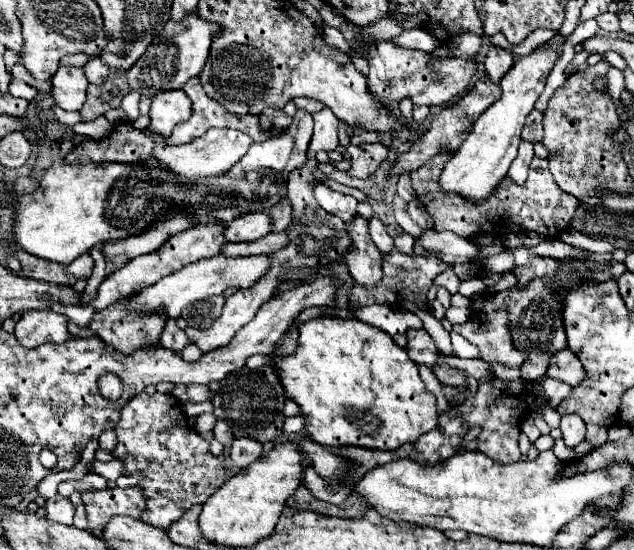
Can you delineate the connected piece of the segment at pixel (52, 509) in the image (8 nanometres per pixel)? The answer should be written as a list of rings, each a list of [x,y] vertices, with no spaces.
[[[56,494],[54,498],[50,498],[46,502],[46,518],[62,522],[62,524],[72,524],[72,518],[74,518],[72,502],[62,498],[60,494]]]

